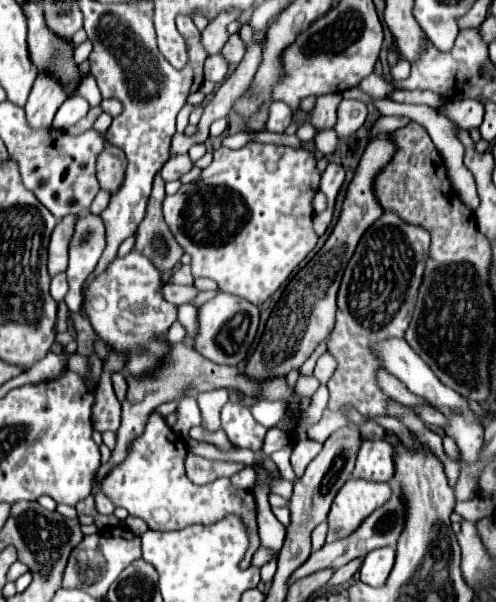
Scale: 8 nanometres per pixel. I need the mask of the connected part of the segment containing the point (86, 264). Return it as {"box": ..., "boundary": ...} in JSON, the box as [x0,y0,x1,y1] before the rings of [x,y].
{"box":[65,213,107,311],"boundary":[[[93,213],[77,217],[75,233],[69,243],[69,267],[67,267],[69,293],[65,297],[69,311],[81,311],[83,285],[87,277],[95,271],[95,265],[99,263],[105,245],[107,243],[103,219]]]}

